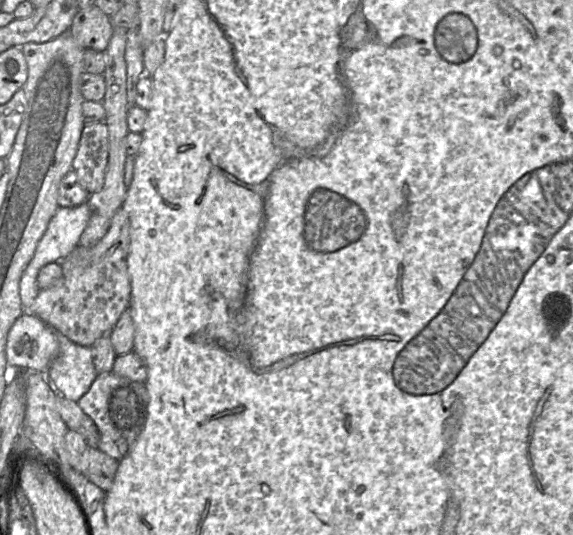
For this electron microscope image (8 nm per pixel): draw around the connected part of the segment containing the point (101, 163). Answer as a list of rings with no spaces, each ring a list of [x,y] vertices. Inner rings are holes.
[[[104,121],[85,124],[72,168],[91,195],[102,189],[108,162],[108,128]]]

